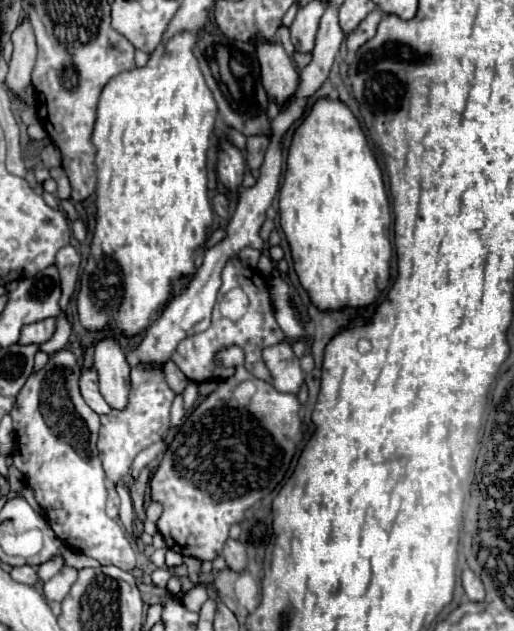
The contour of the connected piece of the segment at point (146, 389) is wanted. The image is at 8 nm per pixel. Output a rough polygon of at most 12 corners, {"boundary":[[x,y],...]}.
{"boundary":[[131,369],[129,407],[101,415],[109,481],[165,435],[175,393],[163,371]]}

